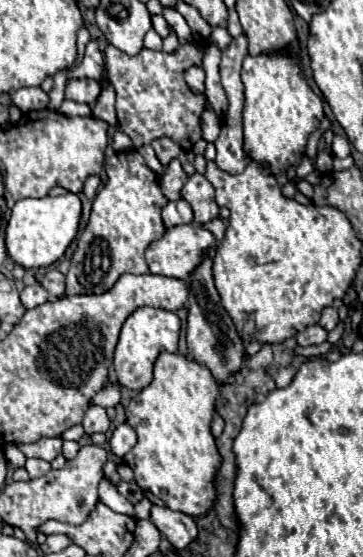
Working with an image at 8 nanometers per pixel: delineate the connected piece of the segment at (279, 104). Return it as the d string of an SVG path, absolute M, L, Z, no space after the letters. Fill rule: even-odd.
M285 52L247 56L243 60L241 80L245 84L245 108L243 108L243 150L249 160L261 162L265 174L279 176L289 166L299 166L305 158L305 146L309 136L319 128L323 114L323 102L303 80L301 66Z

